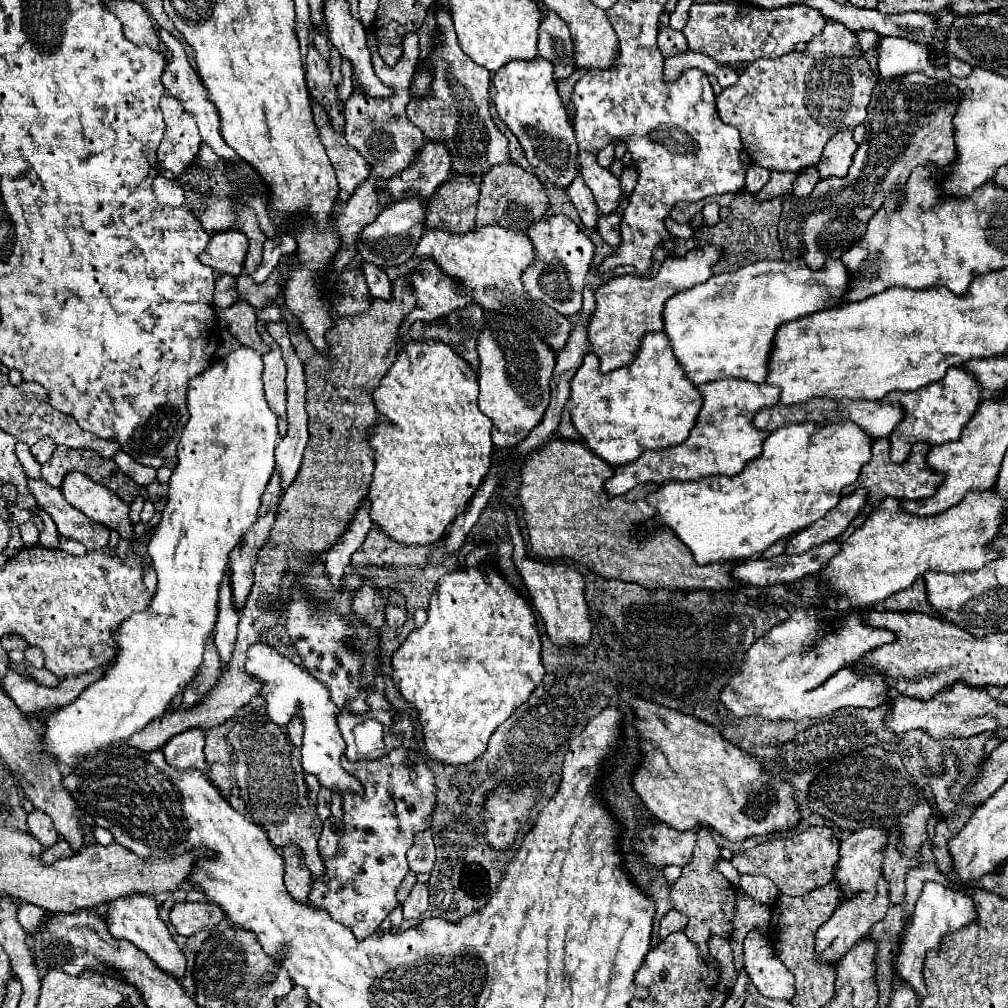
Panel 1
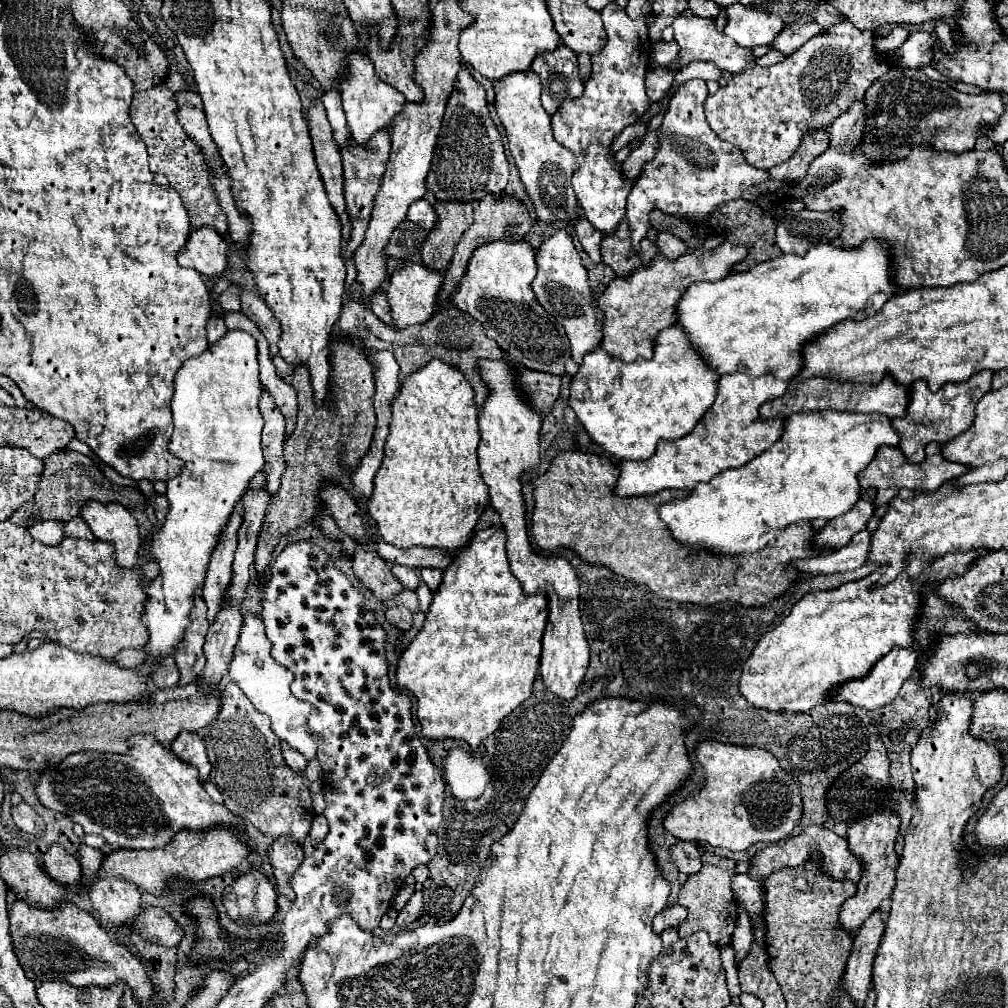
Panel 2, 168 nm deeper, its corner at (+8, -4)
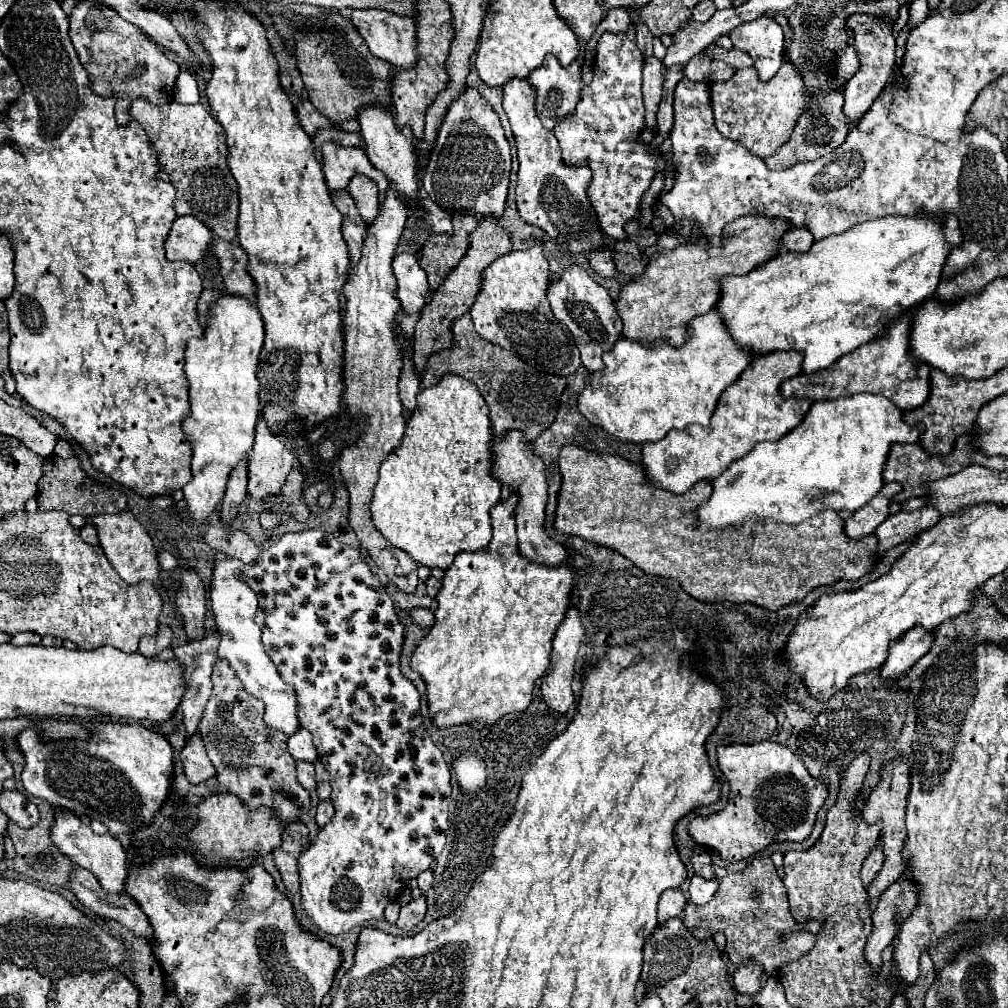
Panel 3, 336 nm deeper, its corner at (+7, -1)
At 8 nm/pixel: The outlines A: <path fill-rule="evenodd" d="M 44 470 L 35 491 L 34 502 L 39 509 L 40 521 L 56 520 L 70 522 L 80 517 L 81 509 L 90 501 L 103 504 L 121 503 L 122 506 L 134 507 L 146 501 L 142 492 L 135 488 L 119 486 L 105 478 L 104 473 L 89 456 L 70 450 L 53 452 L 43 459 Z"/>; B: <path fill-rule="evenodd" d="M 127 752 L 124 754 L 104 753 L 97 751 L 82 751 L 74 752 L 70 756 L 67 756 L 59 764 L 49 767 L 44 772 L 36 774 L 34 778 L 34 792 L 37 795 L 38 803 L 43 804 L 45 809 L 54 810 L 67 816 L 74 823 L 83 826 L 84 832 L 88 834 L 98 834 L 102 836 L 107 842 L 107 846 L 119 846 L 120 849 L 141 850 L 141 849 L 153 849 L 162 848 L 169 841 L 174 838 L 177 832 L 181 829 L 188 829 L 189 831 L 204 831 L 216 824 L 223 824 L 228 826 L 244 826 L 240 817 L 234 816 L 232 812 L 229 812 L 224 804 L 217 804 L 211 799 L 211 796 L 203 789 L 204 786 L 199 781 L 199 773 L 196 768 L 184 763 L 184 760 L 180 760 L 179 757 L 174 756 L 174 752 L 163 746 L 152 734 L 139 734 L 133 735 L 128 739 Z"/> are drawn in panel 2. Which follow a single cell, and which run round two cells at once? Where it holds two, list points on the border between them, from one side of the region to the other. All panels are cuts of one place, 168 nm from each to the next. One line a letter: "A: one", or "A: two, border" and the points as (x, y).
A: one
B: one

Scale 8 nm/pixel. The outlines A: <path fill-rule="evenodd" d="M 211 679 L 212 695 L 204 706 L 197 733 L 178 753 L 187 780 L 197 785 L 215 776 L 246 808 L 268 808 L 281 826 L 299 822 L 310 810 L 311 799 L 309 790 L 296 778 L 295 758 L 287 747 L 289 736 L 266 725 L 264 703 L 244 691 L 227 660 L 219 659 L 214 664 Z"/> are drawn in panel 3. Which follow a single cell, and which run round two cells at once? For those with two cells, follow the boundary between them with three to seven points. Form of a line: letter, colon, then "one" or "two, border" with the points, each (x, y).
A: two, border (197, 732), (205, 753), (215, 768), (215, 776)

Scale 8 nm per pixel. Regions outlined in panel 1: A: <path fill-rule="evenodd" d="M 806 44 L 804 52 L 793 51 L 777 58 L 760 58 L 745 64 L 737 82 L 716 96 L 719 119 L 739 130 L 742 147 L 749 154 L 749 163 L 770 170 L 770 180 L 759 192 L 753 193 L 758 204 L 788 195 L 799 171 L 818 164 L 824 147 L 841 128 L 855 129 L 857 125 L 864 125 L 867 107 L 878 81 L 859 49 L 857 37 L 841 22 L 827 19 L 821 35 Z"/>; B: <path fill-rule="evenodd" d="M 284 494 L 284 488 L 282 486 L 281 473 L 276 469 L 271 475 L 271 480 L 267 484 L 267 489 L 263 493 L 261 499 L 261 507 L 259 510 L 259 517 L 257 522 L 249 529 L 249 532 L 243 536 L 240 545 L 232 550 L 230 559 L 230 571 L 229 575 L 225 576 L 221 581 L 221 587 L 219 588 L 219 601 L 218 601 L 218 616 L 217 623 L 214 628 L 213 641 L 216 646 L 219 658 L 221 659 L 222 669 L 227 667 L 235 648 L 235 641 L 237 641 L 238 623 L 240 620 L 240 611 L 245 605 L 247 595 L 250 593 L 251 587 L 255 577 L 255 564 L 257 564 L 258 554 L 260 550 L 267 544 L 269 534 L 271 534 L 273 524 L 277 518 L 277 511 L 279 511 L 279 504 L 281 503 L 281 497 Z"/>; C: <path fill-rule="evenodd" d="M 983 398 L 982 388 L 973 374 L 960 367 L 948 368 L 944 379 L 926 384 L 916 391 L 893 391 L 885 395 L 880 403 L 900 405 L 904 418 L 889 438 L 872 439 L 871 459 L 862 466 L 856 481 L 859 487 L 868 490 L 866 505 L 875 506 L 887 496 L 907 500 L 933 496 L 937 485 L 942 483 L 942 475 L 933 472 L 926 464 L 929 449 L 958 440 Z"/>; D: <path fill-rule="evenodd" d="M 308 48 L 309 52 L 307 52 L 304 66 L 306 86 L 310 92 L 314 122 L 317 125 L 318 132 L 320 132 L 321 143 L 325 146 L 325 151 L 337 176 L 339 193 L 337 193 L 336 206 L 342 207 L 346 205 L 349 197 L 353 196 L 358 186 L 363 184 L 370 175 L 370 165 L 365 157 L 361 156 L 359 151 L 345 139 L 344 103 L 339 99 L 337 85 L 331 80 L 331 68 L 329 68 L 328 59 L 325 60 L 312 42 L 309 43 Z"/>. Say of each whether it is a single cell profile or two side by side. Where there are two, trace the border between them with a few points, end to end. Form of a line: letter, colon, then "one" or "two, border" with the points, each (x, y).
A: two, border (770, 171), (777, 169), (797, 173)
B: two, border (229, 574), (232, 606), (239, 613)
C: two, border (889, 438), (888, 456), (895, 463), (903, 461), (917, 441), (924, 441), (930, 446)
D: two, border (311, 98), (324, 109), (329, 121), (339, 131), (343, 131)

